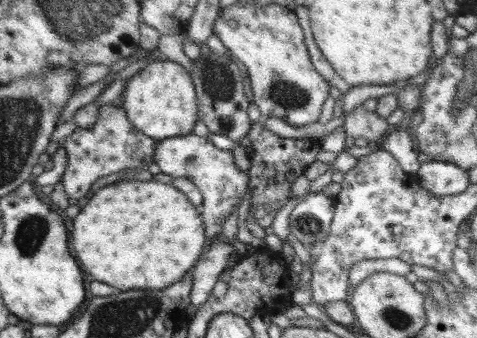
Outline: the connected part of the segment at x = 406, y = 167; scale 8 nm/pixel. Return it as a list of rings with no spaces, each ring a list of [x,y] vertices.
[[[406,126],[396,127],[386,134],[386,138],[377,147],[392,153],[404,172],[417,174],[421,163],[417,159],[415,140]]]

